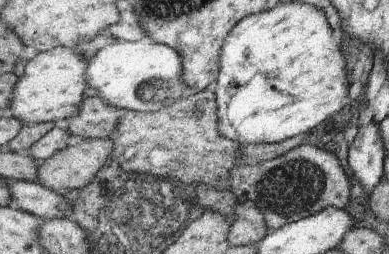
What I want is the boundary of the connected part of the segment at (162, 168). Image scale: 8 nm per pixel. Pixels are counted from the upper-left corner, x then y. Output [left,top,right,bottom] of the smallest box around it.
[109,90,241,190]

